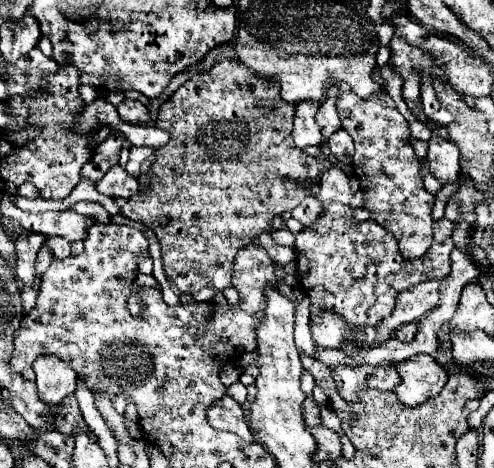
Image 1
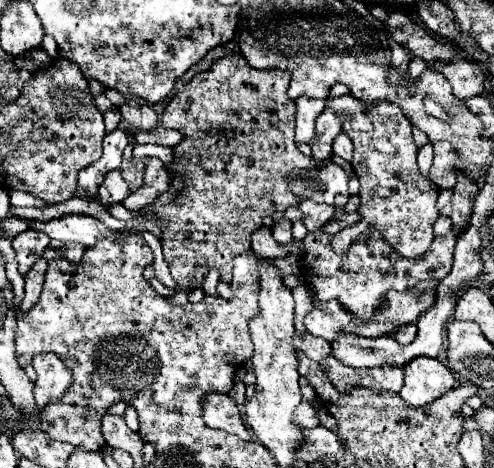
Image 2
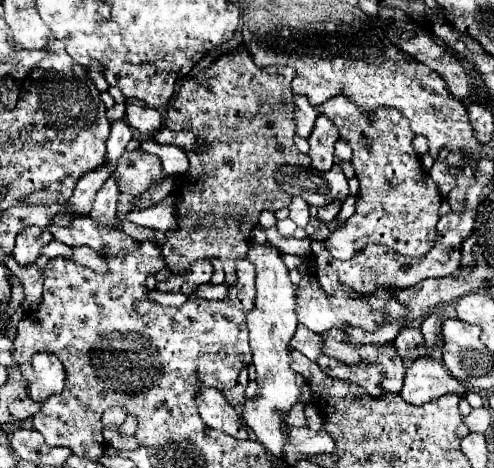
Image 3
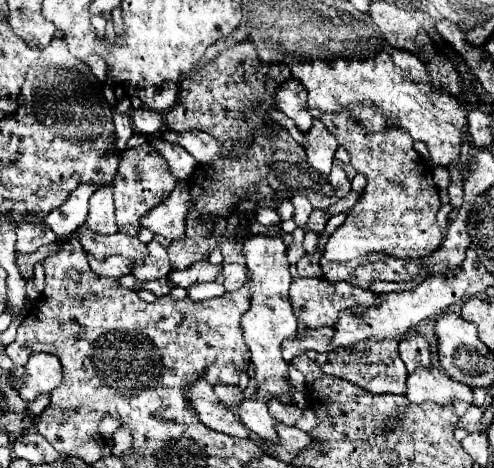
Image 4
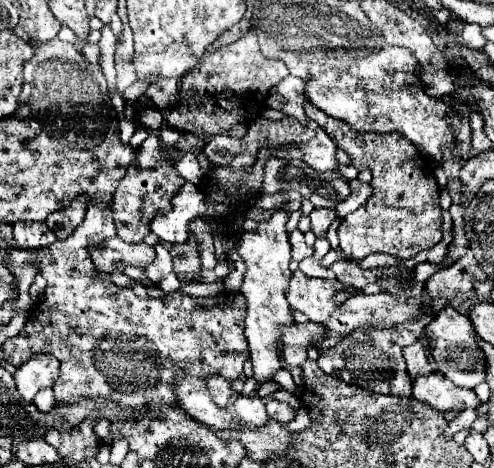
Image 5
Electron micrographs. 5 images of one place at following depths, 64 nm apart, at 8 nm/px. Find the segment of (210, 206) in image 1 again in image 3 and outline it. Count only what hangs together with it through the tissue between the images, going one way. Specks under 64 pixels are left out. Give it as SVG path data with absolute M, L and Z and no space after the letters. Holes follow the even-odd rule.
M234 40L224 42L213 50L215 52L221 51L222 53L204 72L200 72L198 76L194 78L186 78L178 90L178 94L172 98L172 104L168 106L166 114L164 114L164 126L170 128L170 130L190 130L194 132L196 136L200 136L202 140L208 140L208 148L204 148L204 152L186 152L188 158L190 158L190 170L178 178L178 190L176 190L176 196L180 196L180 202L178 202L178 220L180 220L180 228L174 230L174 232L166 232L168 240L166 244L162 246L162 252L164 252L164 258L166 258L166 264L170 268L170 272L174 274L180 274L184 272L192 262L196 260L212 260L212 258L220 258L225 273L224 283L226 286L232 286L236 284L236 270L235 263L237 259L244 258L246 256L246 250L248 250L248 242L250 242L250 236L252 236L252 230L258 226L258 216L262 210L270 210L270 212L276 212L284 206L290 206L292 202L292 196L286 194L278 184L276 184L276 168L284 162L302 162L304 156L298 152L298 148L294 146L294 102L293 93L291 89L291 82L295 76L295 70L290 66L268 66L267 68L259 68L254 66L250 60L248 60L248 51L236 52L238 46L244 46L243 43L237 44ZM218 116L224 116L224 128L218 128Z

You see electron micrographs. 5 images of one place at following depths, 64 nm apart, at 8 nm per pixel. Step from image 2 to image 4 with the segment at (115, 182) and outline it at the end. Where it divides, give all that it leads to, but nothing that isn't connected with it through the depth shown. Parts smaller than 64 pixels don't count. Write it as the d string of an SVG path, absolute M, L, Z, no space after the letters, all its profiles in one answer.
M98 188L90 198L90 214L86 218L86 228L94 234L114 234L114 200L112 188Z

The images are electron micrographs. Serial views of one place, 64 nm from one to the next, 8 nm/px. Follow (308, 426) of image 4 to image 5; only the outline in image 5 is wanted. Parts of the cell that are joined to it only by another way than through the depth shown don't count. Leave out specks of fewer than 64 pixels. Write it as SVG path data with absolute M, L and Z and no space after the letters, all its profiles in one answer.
M300 408L300 410L298 410L298 414L296 414L296 418L294 418L292 422L282 424L282 428L284 428L286 432L290 432L290 434L300 432L300 430L304 430L304 428L308 428L308 426L310 426L310 416L306 414L306 410L304 410L304 408Z

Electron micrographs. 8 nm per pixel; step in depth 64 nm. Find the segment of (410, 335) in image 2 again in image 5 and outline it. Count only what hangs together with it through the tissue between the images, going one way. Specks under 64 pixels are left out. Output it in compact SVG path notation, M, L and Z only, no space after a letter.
M416 342L416 344L410 344L408 348L404 348L404 358L406 358L408 374L412 380L416 380L418 374L422 374L422 372L434 372L432 364L428 362L426 348L422 342Z

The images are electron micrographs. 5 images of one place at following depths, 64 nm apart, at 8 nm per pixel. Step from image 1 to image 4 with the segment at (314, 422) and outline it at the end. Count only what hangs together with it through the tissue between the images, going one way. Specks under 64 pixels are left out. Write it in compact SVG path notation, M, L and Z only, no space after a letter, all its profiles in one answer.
M274 398L268 402L268 410L278 422L288 426L294 426L294 422L302 416L302 410L296 404L280 404L280 400Z

